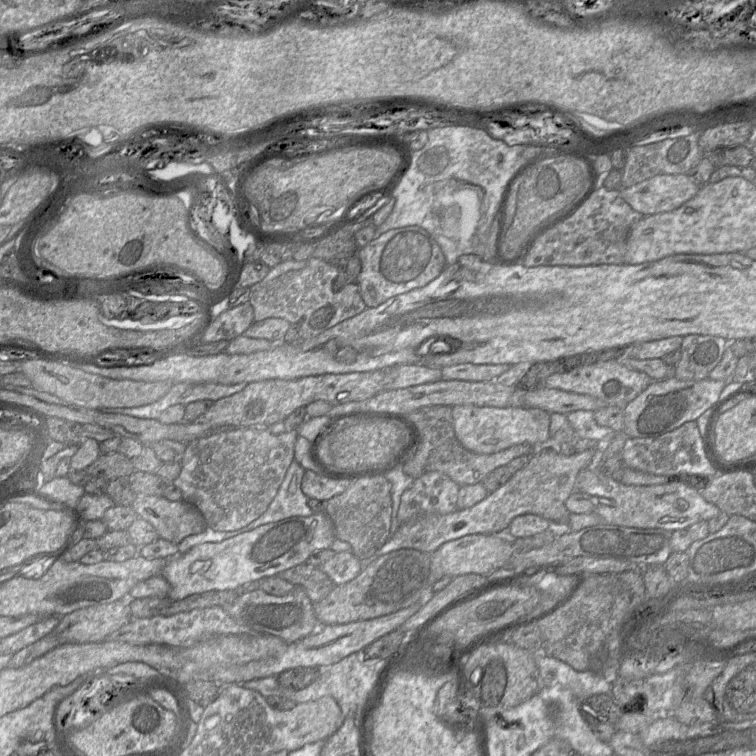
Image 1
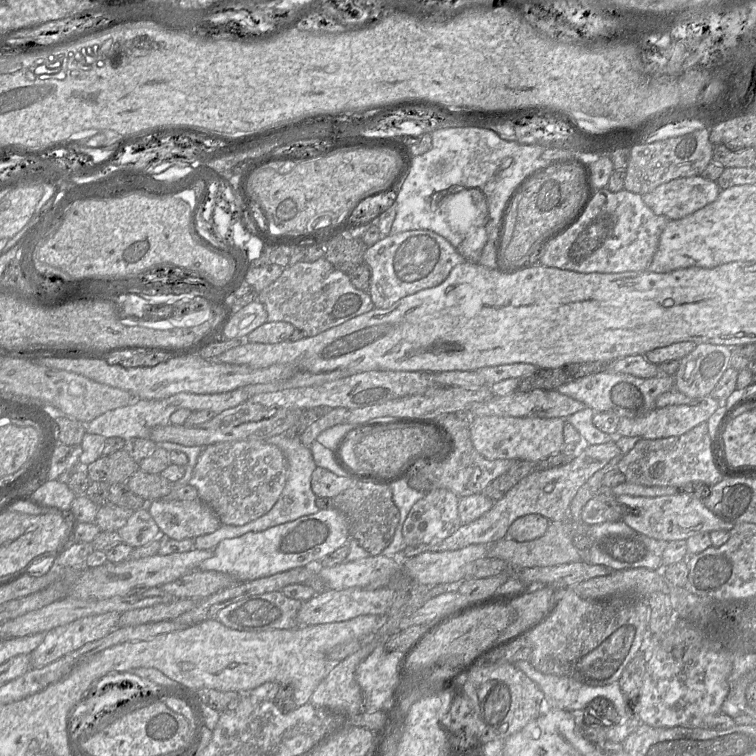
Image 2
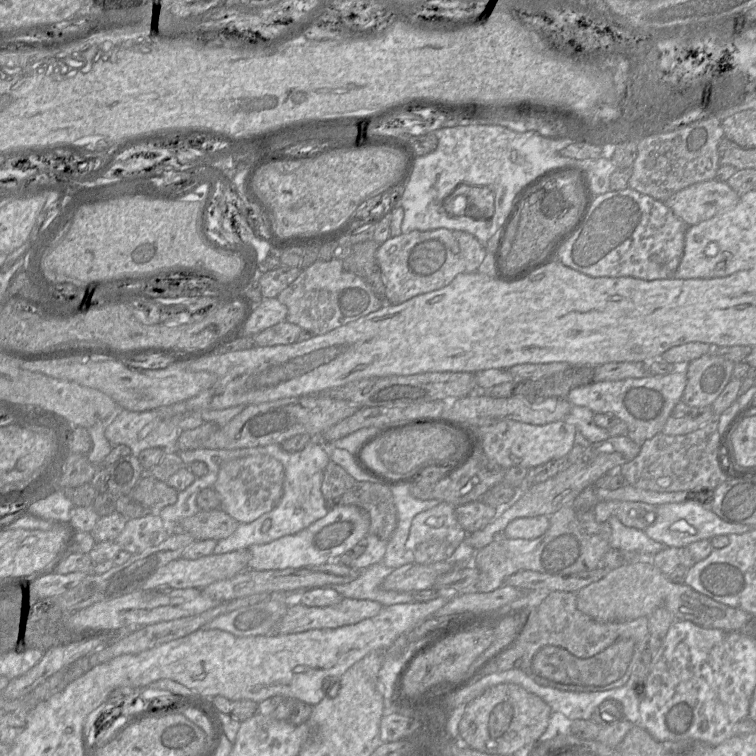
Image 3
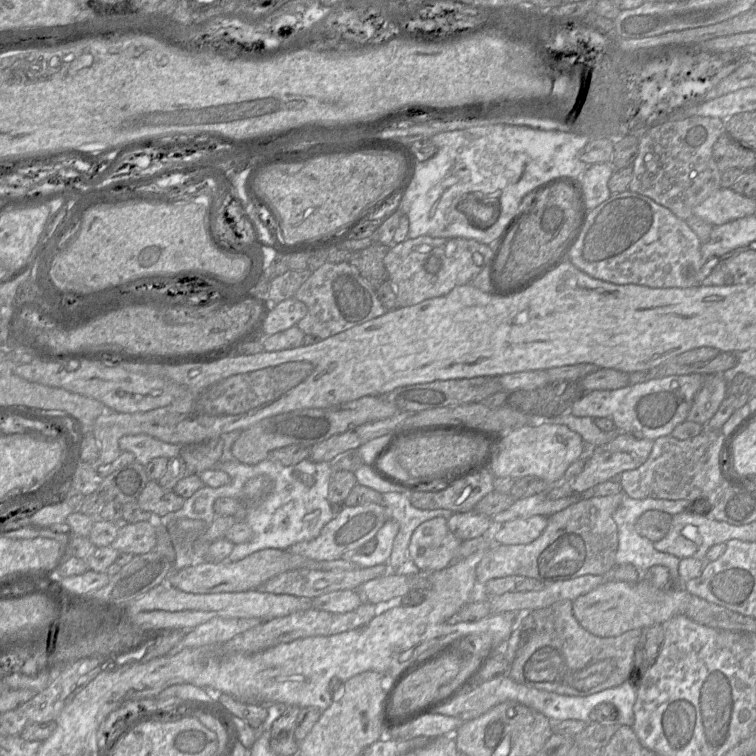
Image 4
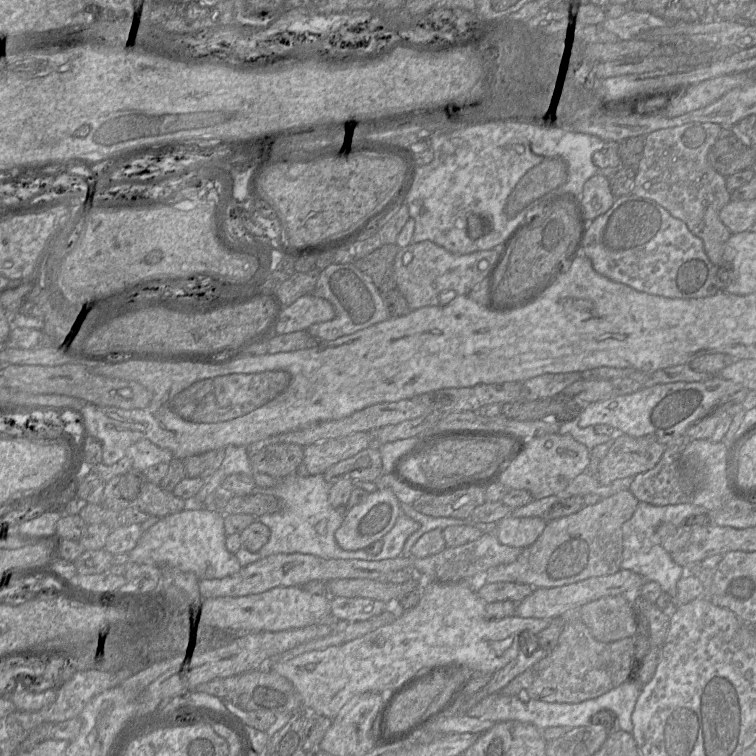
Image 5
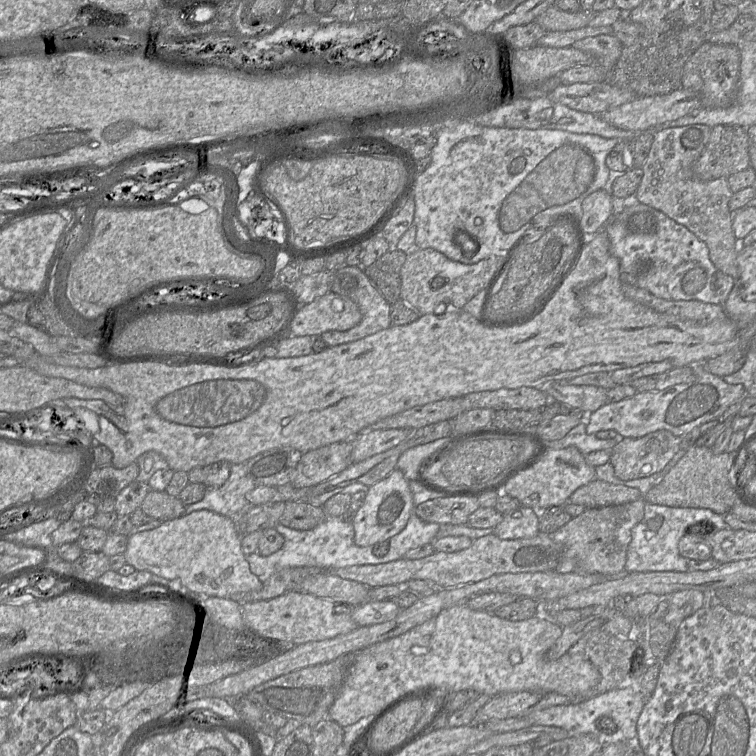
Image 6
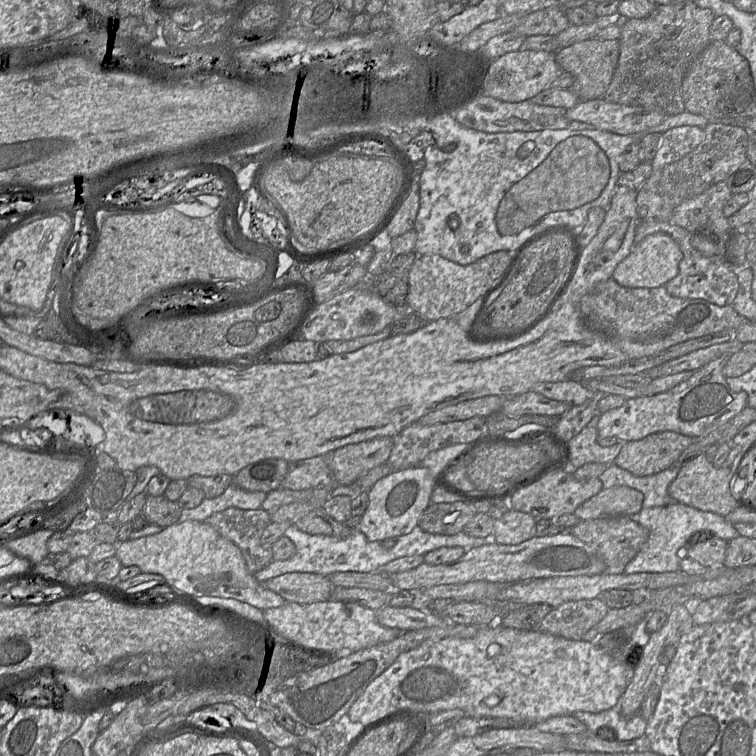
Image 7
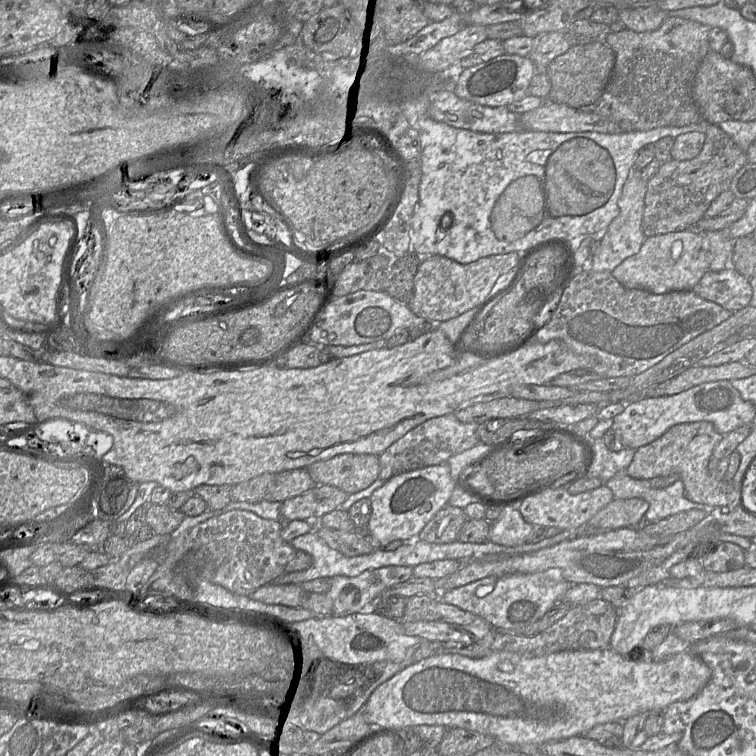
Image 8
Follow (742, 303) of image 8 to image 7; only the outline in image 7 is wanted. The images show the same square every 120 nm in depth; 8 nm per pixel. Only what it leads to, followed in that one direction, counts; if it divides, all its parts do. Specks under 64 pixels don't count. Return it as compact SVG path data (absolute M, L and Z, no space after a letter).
M639 220L635 231L634 245L655 233L671 236L683 253L678 274L664 285L669 294L684 299L704 299L718 306L732 304L738 292L739 282L733 265L728 260L719 259L717 255L710 257L702 255L692 245L693 233L670 221Z

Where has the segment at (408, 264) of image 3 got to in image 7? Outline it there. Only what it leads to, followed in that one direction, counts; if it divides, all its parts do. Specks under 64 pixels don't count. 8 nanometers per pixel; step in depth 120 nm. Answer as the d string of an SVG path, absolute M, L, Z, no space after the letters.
M505 250L490 253L474 263L460 265L440 255L417 255L408 276L407 307L418 313L423 319L438 320L454 318L458 313L473 304L511 265L514 252Z

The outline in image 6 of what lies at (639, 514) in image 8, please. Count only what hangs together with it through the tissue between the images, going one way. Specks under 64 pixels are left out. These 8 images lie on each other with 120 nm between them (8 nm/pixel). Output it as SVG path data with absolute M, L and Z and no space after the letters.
M594 479L576 489L569 497L569 502L586 508L597 508L633 502L643 497L637 488L612 484Z

